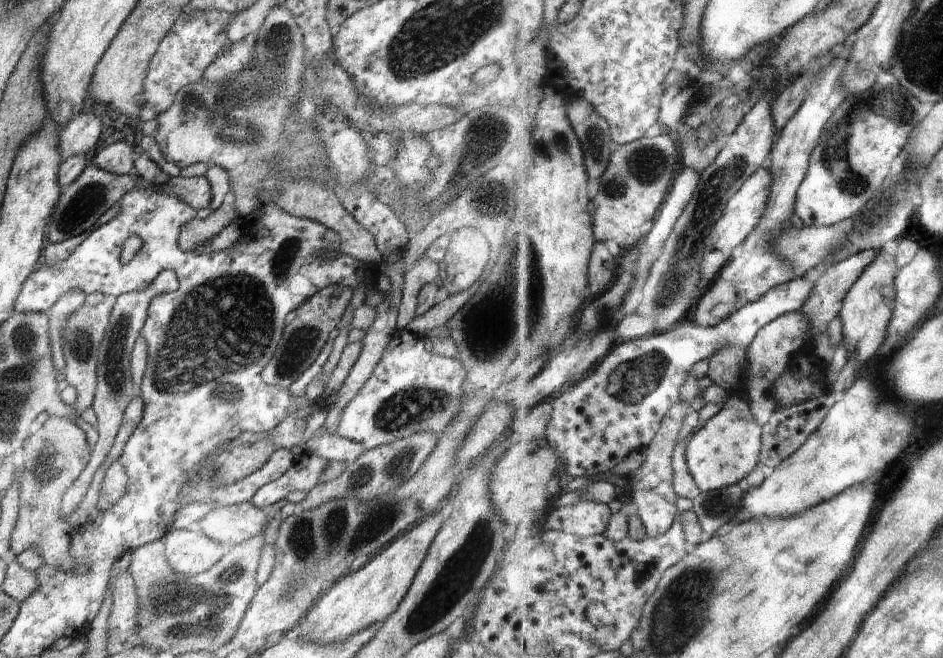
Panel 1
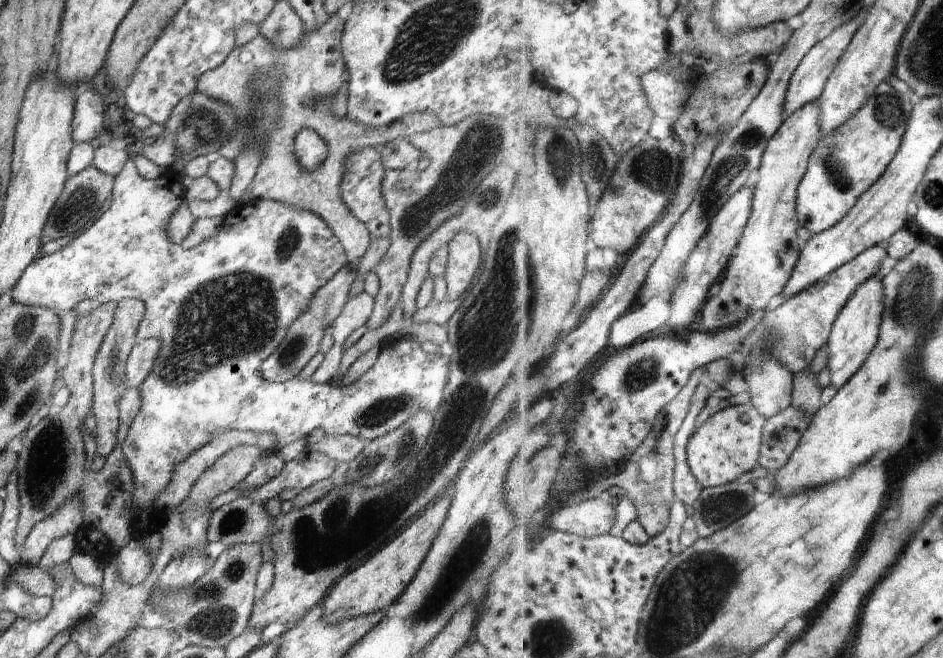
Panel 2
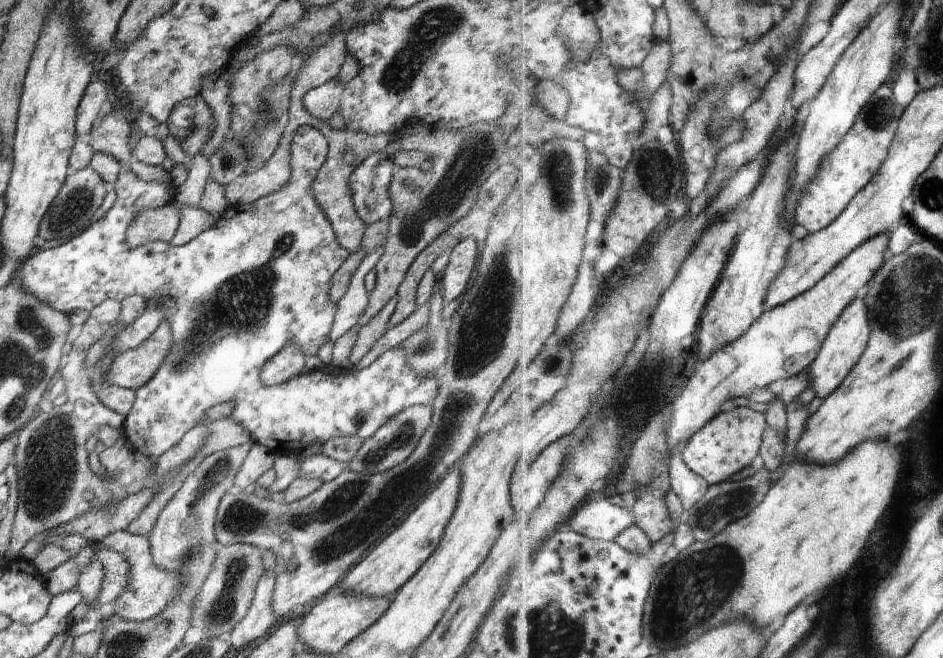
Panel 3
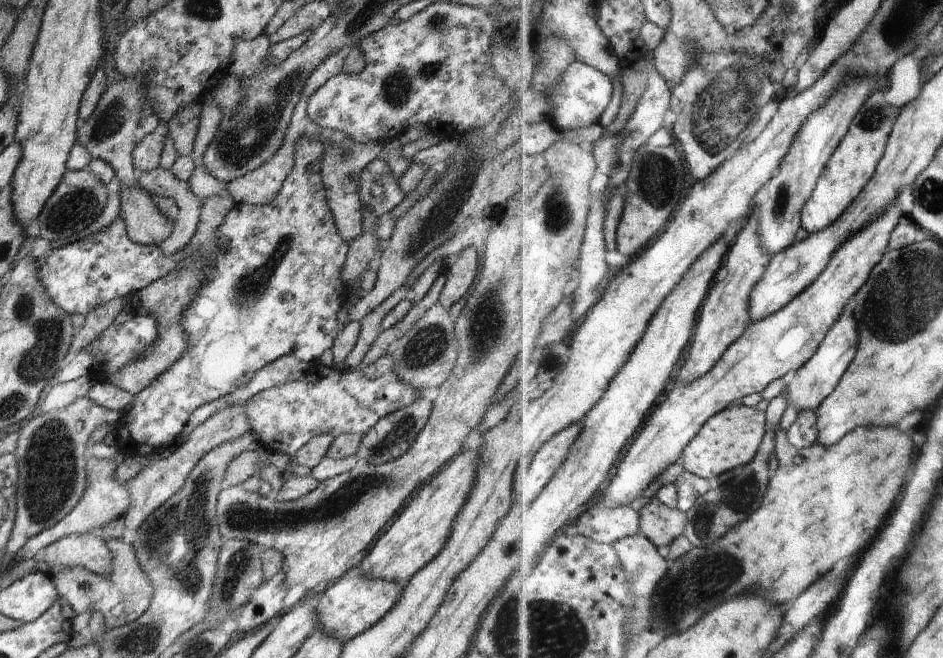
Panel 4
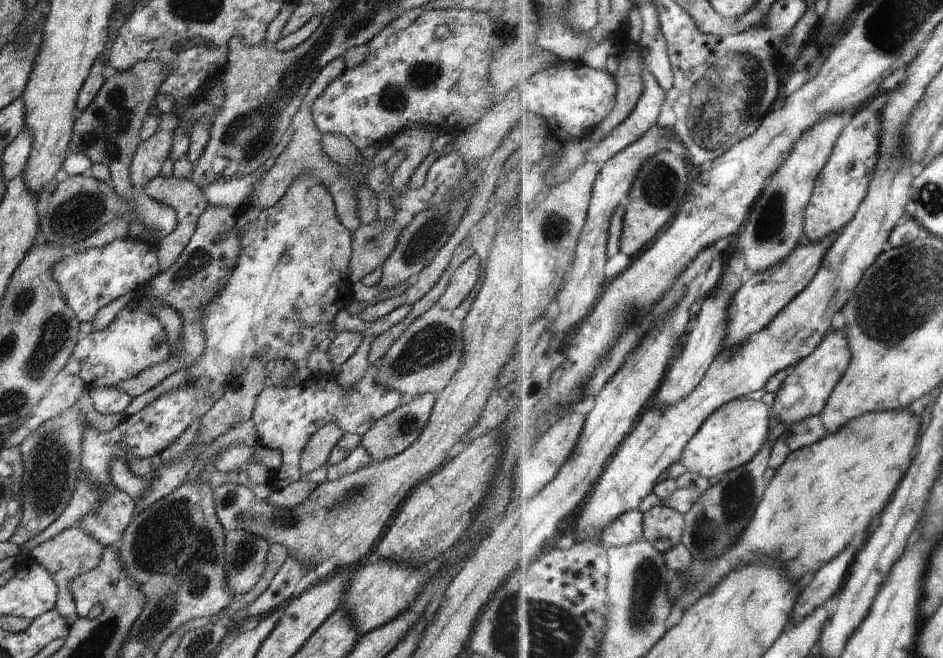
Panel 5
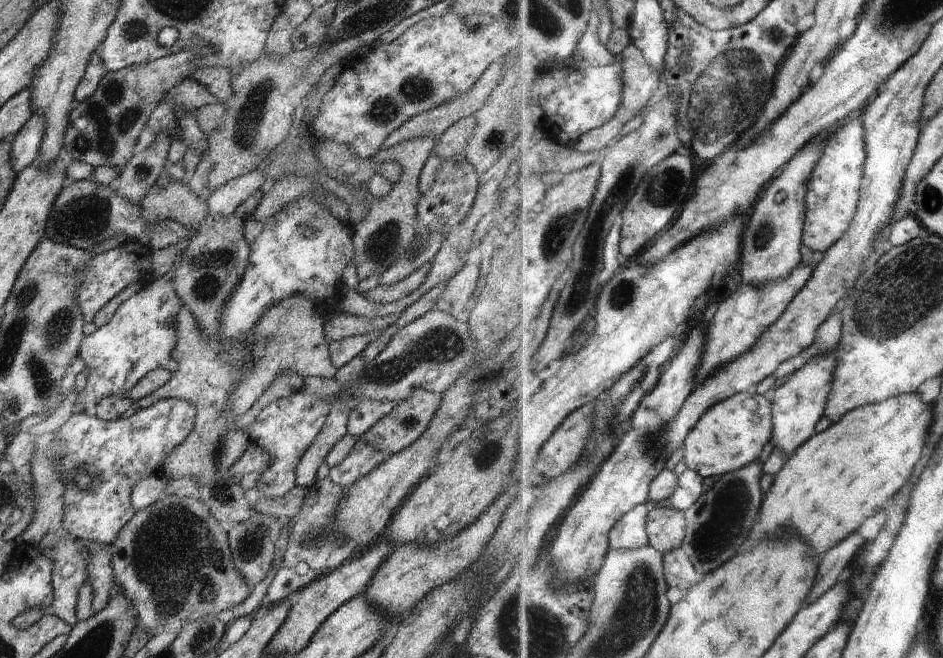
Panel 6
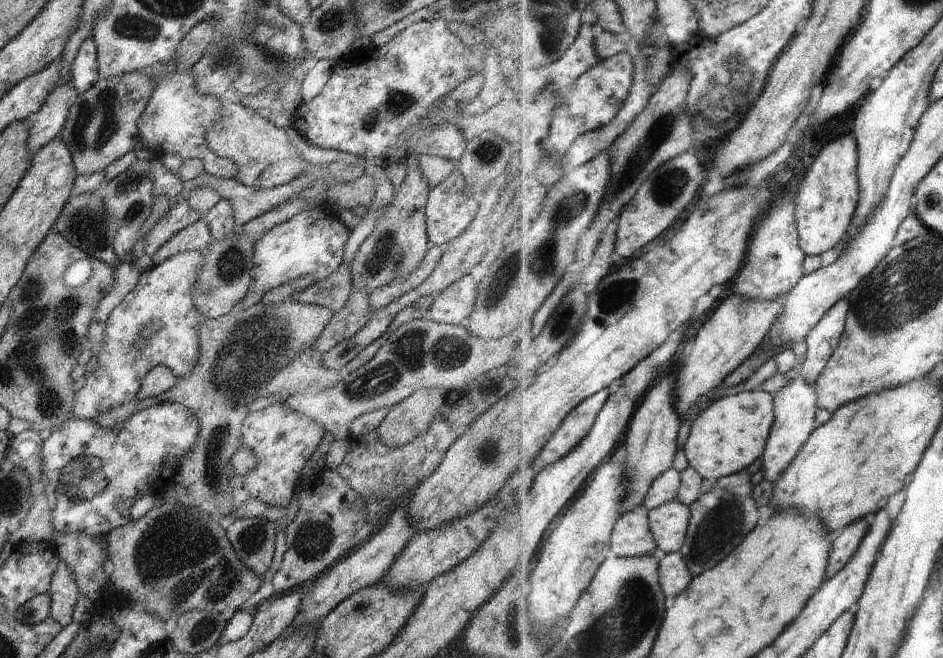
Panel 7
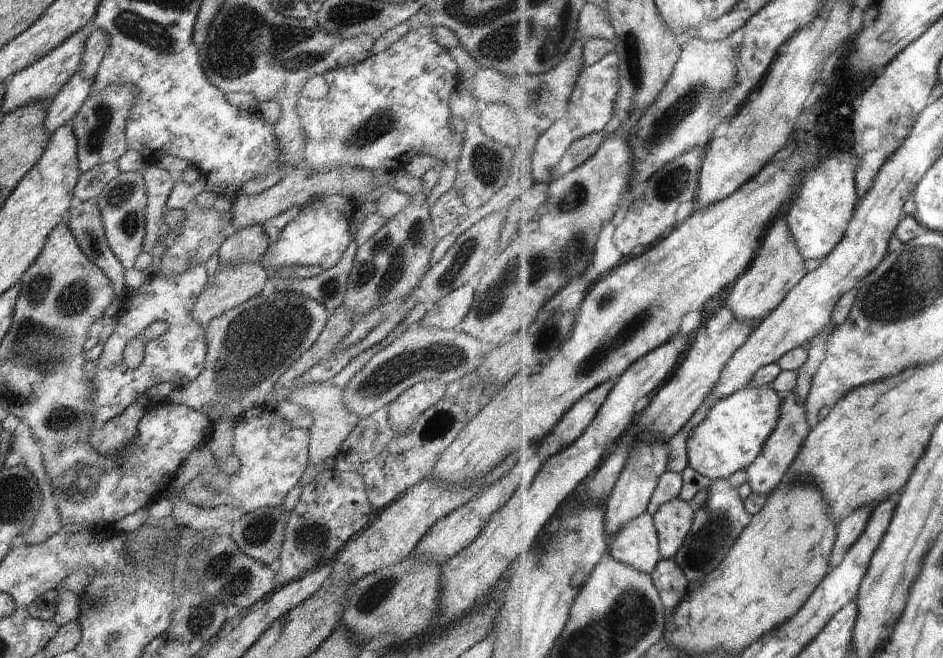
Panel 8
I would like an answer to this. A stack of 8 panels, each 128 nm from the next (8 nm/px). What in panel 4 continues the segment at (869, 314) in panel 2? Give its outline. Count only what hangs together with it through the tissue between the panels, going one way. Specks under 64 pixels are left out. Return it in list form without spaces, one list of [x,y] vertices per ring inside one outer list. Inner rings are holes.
[[[844,314],[840,318],[839,323],[828,334],[827,340],[824,340],[819,352],[816,352],[816,356],[798,373],[789,378],[788,392],[790,394],[788,394],[788,400],[790,400],[790,404],[794,404],[801,411],[818,411],[818,408],[822,406],[822,402],[836,391],[840,380],[844,378],[844,374],[849,372],[852,364],[855,363],[858,350],[860,349],[861,337],[860,324],[856,320],[856,316]]]

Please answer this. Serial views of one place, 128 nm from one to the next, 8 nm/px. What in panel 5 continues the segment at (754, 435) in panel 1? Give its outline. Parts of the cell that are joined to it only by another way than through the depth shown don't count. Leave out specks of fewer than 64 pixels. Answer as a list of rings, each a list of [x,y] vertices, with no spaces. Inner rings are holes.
[[[746,397],[725,404],[704,423],[699,434],[688,444],[683,464],[688,471],[708,478],[746,466],[760,454],[769,439],[772,411],[764,402]]]

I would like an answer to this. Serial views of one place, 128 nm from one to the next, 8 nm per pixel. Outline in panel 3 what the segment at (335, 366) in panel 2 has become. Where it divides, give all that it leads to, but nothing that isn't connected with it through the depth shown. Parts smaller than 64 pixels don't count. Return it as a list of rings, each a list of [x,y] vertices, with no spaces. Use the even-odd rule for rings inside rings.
[[[384,244],[378,250],[365,256],[360,267],[354,272],[346,294],[338,300],[337,312],[330,334],[332,342],[340,336],[344,336],[352,326],[355,326],[358,318],[364,314],[364,308],[368,307],[369,293],[365,290],[365,276],[375,269],[383,252]]]

